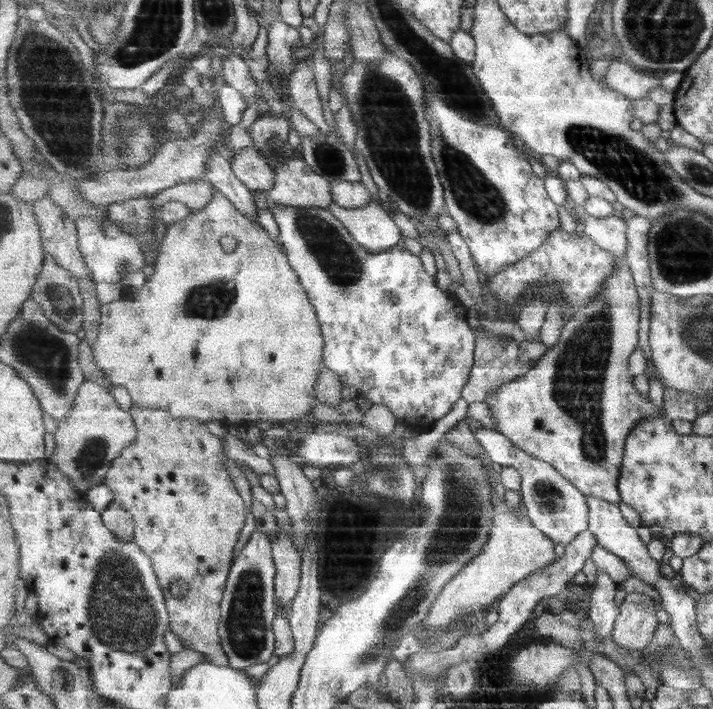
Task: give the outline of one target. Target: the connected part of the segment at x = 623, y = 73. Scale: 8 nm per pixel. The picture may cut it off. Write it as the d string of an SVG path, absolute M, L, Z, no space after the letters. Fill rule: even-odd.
M613 60L603 77L609 88L621 92L631 100L647 97L649 90L659 88L661 80L627 62Z

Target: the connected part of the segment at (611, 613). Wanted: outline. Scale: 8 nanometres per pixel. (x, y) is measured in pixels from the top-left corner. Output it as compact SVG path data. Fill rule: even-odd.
M604 570L598 571L598 579L592 588L590 601L585 608L589 620L594 622L599 642L607 642L612 637L614 626L620 615L620 606L617 606L618 583Z

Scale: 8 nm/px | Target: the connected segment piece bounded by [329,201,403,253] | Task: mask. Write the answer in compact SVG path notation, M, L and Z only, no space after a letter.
M373 201L367 206L350 209L343 208L340 204L334 202L329 205L329 210L369 252L380 253L401 245L403 237L401 229L395 224L393 217L389 216L388 206Z

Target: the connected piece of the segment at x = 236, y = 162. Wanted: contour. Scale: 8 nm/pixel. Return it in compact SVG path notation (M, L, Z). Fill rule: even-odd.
M249 146L237 150L231 157L231 167L237 178L252 191L270 191L275 186L276 172L257 147Z

